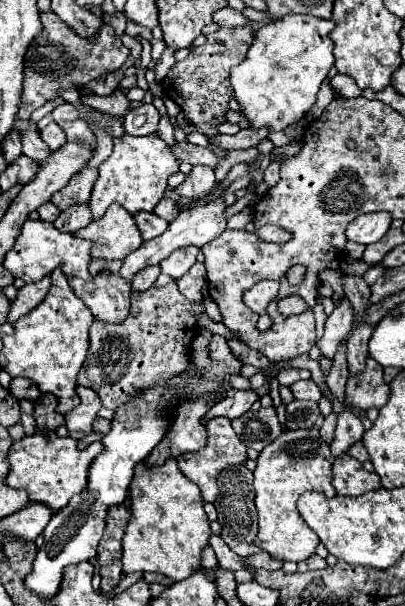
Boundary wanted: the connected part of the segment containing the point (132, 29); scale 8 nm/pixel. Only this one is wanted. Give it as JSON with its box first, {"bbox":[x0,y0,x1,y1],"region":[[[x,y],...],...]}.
{"bbox":[125,19,153,42],"region":[[[129,19],[127,22],[127,28],[126,28],[125,32],[131,37],[140,35],[140,36],[144,37],[146,40],[148,40],[149,42],[153,38],[152,33],[149,29],[139,26],[135,22],[133,22]]]}

